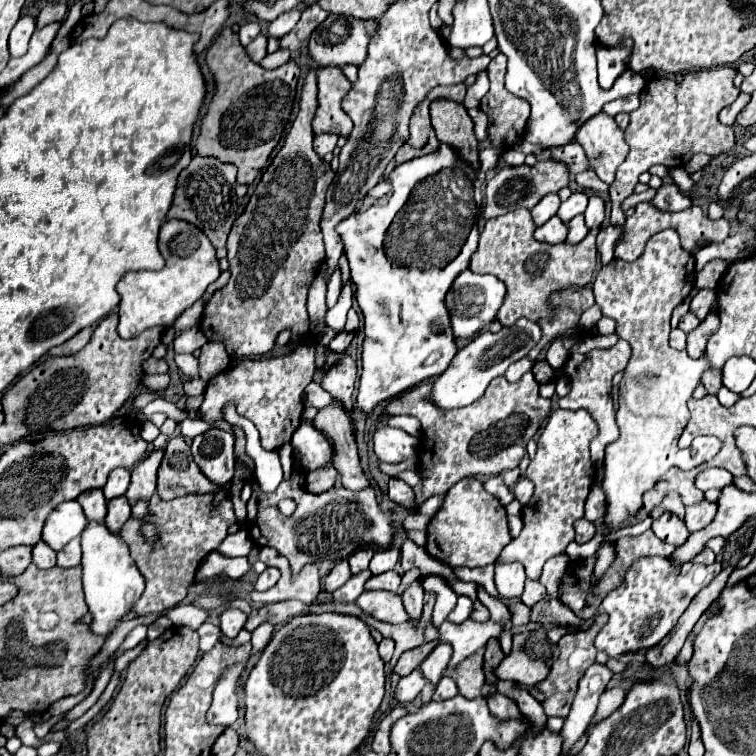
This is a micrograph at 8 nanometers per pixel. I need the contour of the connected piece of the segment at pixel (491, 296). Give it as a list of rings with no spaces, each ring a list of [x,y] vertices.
[[[471,270],[461,272],[455,278],[451,290],[447,292],[447,308],[449,308],[449,314],[451,314],[453,334],[457,338],[471,338],[479,330],[487,328],[495,320],[497,310],[503,304],[503,298],[505,298],[505,284],[501,280],[497,280],[495,276],[473,274]]]

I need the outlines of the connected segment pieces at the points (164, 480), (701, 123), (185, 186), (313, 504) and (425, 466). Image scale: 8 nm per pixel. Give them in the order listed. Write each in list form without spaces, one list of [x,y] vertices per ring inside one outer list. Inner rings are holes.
[[[181,436],[167,440],[165,456],[157,472],[157,494],[163,500],[171,500],[187,494],[213,492],[217,486],[193,462],[189,444]]]
[[[721,66],[715,70],[695,70],[687,72],[677,80],[677,76],[655,74],[639,94],[641,106],[631,112],[631,122],[625,130],[625,142],[629,144],[629,154],[617,168],[615,182],[609,186],[611,196],[611,224],[625,226],[625,214],[621,202],[633,194],[637,176],[647,172],[653,164],[663,166],[685,166],[693,154],[705,152],[711,156],[725,154],[733,148],[733,128],[719,124],[717,114],[721,108],[729,106],[737,96],[739,88],[733,84],[735,70]]]
[[[195,154],[191,164],[181,170],[177,178],[177,188],[175,196],[171,202],[171,208],[167,212],[167,218],[179,218],[185,222],[195,224],[199,230],[207,234],[207,238],[215,244],[217,248],[217,258],[225,258],[225,242],[227,234],[237,220],[237,196],[235,196],[235,174],[237,168],[233,164],[223,164],[211,156],[199,156]]]
[[[231,426],[231,428],[235,434],[235,462],[247,466],[249,472],[247,480],[253,484],[253,492],[257,494],[257,520],[253,530],[253,542],[259,546],[271,546],[277,552],[281,552],[289,560],[293,574],[297,574],[305,564],[311,562],[349,558],[355,550],[367,544],[377,544],[377,546],[391,544],[393,512],[385,512],[379,508],[373,488],[349,492],[343,486],[333,486],[323,494],[311,494],[299,486],[299,482],[305,480],[283,480],[275,492],[263,492],[253,474],[255,464],[245,454],[245,432],[239,426]],[[283,498],[291,498],[297,504],[295,512],[289,518],[283,516],[281,510],[277,508],[279,500]]]
[[[525,372],[517,382],[497,376],[475,404],[457,410],[441,410],[427,404],[423,396],[427,396],[429,386],[429,382],[413,386],[411,390],[395,396],[383,410],[387,416],[407,414],[421,422],[423,434],[417,452],[419,474],[423,480],[423,502],[431,496],[445,494],[461,478],[497,476],[503,470],[519,466],[519,460],[527,454],[527,440],[535,436],[541,422],[551,412],[551,400],[539,396],[539,384],[531,372]]]

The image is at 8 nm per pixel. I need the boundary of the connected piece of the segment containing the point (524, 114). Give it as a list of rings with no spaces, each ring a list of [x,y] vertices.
[[[497,54],[489,66],[487,76],[491,82],[489,92],[483,96],[479,108],[489,118],[489,140],[493,144],[507,144],[513,146],[521,140],[523,128],[529,120],[529,104],[527,100],[511,94],[505,84],[505,64],[507,58],[503,54]]]

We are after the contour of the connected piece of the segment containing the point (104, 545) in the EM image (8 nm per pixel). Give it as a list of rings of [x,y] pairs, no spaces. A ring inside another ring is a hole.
[[[89,522],[81,534],[81,568],[83,568],[83,590],[89,612],[93,614],[91,630],[95,634],[109,634],[119,624],[121,616],[131,610],[131,604],[139,600],[145,588],[145,580],[137,564],[129,556],[127,544],[121,536],[111,534],[103,522]]]

